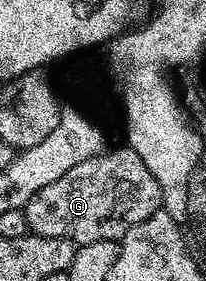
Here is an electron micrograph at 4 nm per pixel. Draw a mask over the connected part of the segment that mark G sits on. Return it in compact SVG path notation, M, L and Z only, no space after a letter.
M121 145L113 151L111 148L105 150L103 155L95 155L82 161L82 165L74 165L74 169L66 169L66 173L58 177L58 181L50 181L50 185L38 189L38 193L34 193L23 210L31 234L71 239L79 245L103 239L119 240L125 231L161 210L163 201L164 194L160 191L158 181L150 173L150 169L146 169L142 157L138 157L138 153L134 153L131 147Z

